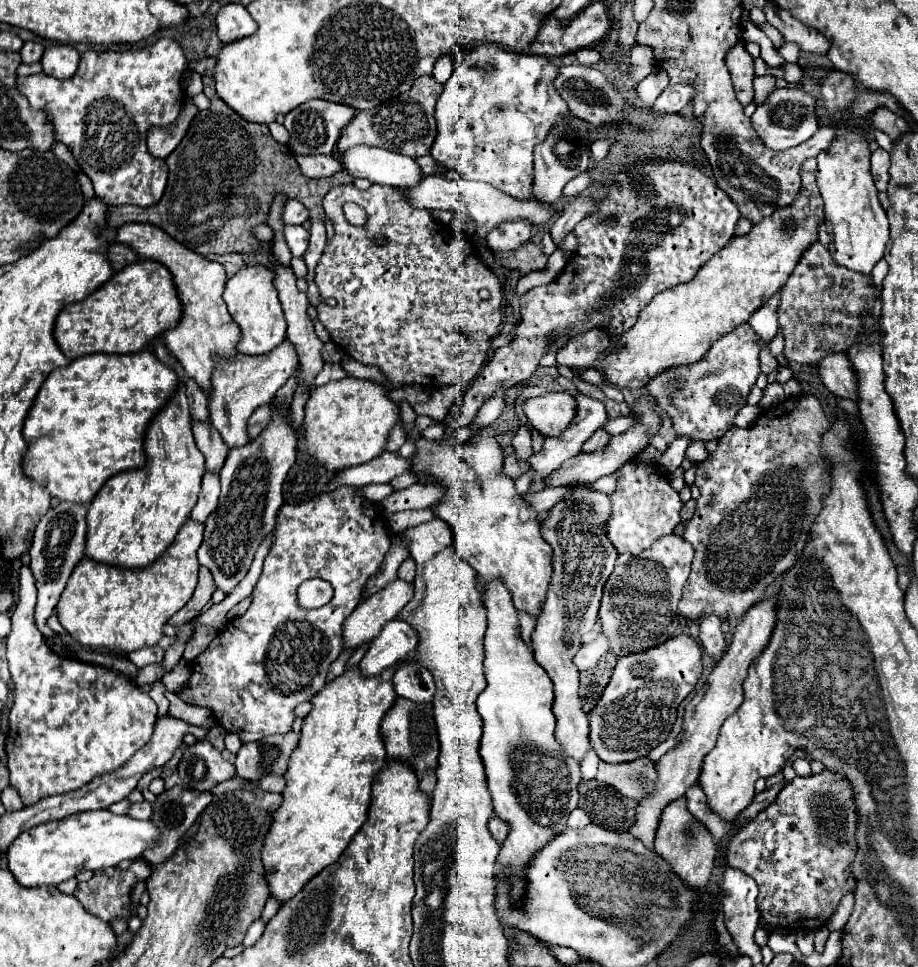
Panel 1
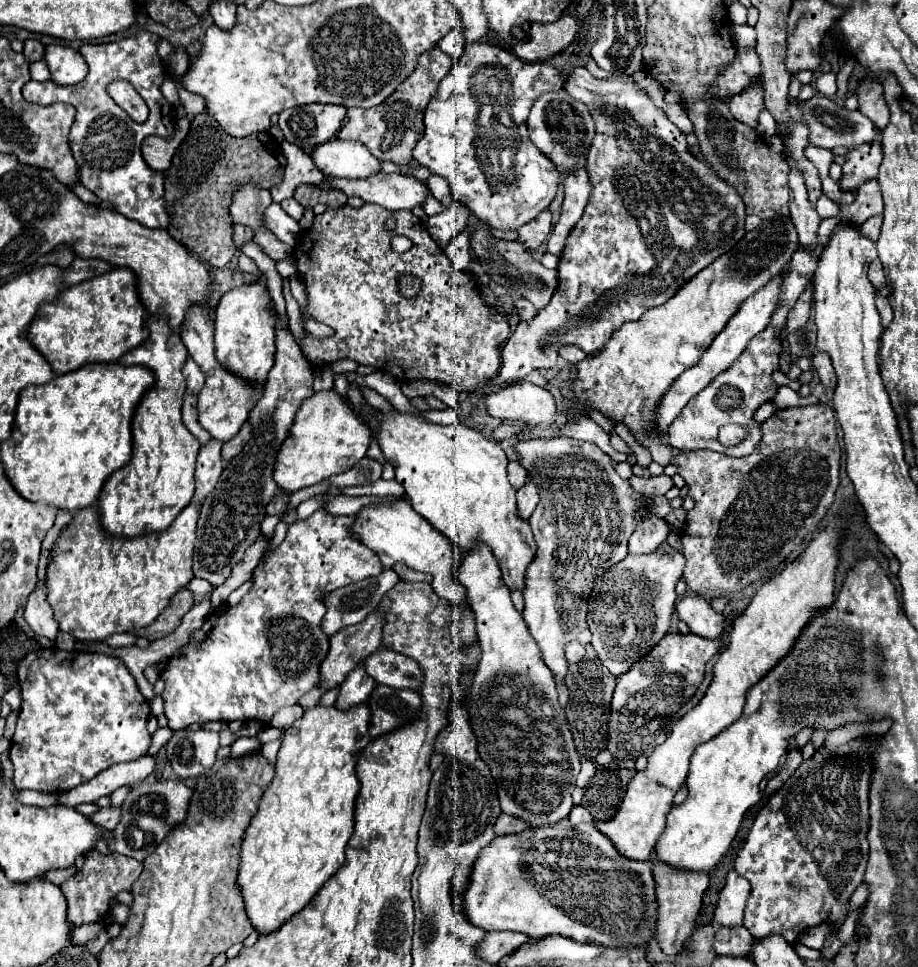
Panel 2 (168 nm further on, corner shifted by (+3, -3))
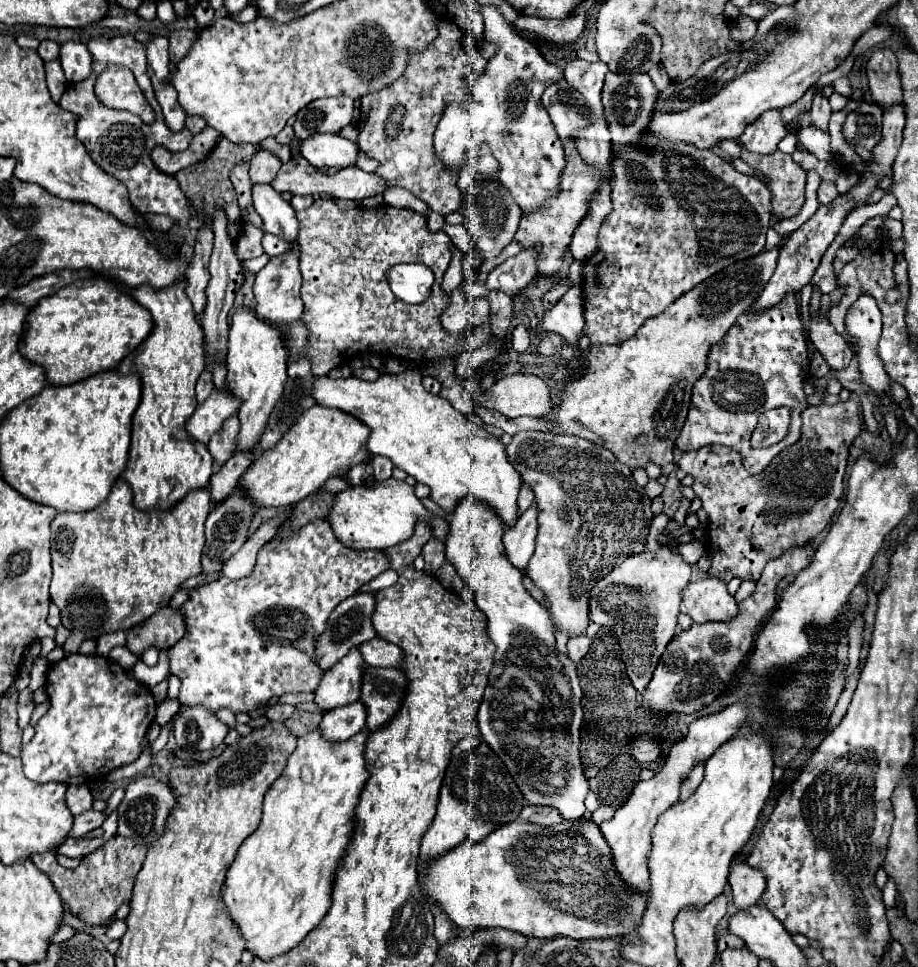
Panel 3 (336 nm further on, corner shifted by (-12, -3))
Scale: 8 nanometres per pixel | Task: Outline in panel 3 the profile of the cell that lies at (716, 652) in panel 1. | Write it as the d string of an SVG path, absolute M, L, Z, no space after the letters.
M707 577L687 585L683 591L681 613L687 613L695 623L727 623L739 613L739 605L719 579Z

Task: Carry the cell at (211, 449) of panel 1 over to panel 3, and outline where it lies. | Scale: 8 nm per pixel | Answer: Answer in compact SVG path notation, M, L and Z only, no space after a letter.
M203 371L201 375L199 375L199 379L197 379L197 403L203 403L209 395L211 395L211 391L213 391L213 379L211 379L211 375L209 375L209 371Z

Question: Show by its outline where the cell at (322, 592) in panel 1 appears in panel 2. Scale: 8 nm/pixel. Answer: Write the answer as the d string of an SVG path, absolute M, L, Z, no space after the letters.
M394 569L382 571L378 577L370 577L360 583L352 583L346 587L340 587L324 599L328 611L322 621L322 629L328 637L338 633L344 627L362 623L366 615L378 609L380 599L386 591L390 591L398 581L398 575Z

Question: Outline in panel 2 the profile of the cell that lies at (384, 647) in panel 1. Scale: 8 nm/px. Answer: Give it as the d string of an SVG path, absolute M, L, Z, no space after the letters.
M360 663L356 667L356 671L352 671L352 675L348 675L348 679L342 683L334 707L340 711L346 711L350 707L364 703L368 699L370 691L374 689L374 685L376 685L376 681L364 671L364 665Z

